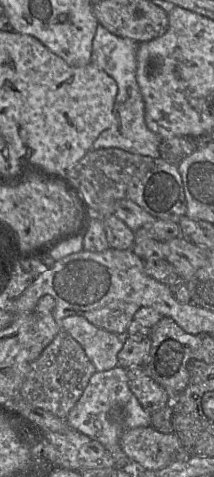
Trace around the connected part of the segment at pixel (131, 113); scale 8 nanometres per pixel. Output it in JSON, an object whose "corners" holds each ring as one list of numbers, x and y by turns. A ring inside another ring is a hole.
{"corners":[[98,24,93,39,91,63,116,81,118,93,113,106,114,122,100,133,92,145,92,150,119,148,133,154,159,158,158,146,162,139,146,125,144,100,136,79,138,47,138,42,116,36]]}

